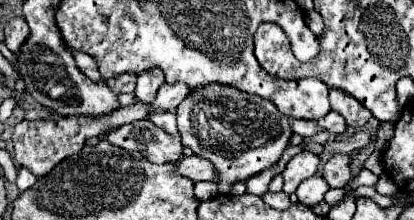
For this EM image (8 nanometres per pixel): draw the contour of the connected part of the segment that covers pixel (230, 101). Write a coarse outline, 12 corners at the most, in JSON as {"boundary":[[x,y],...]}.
{"boundary":[[224,84],[176,108],[182,144],[220,194],[272,168],[292,138],[272,102]]}

